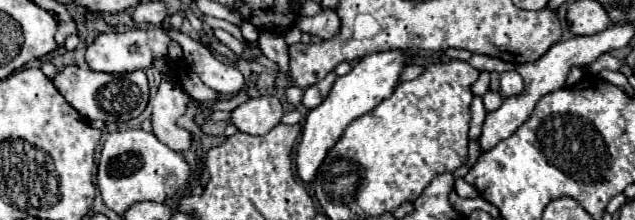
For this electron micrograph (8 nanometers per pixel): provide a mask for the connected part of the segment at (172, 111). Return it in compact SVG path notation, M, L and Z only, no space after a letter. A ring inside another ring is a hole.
M163 81L157 89L157 95L153 99L153 135L167 147L171 147L177 153L183 153L191 147L191 133L181 129L177 125L177 119L185 113L187 101L195 103L187 97L183 87L179 83Z

